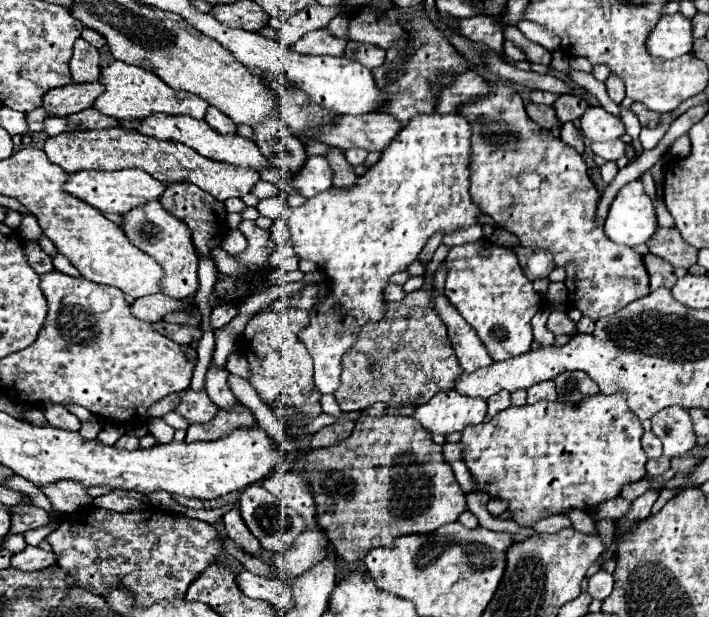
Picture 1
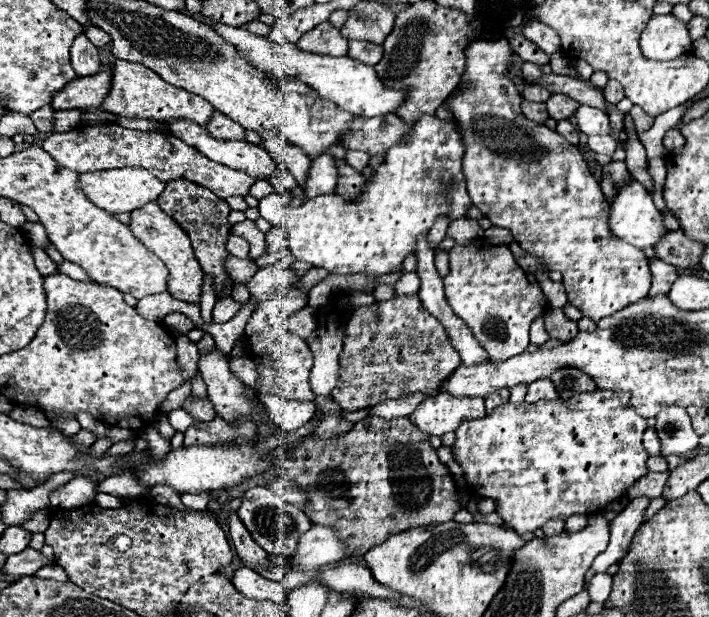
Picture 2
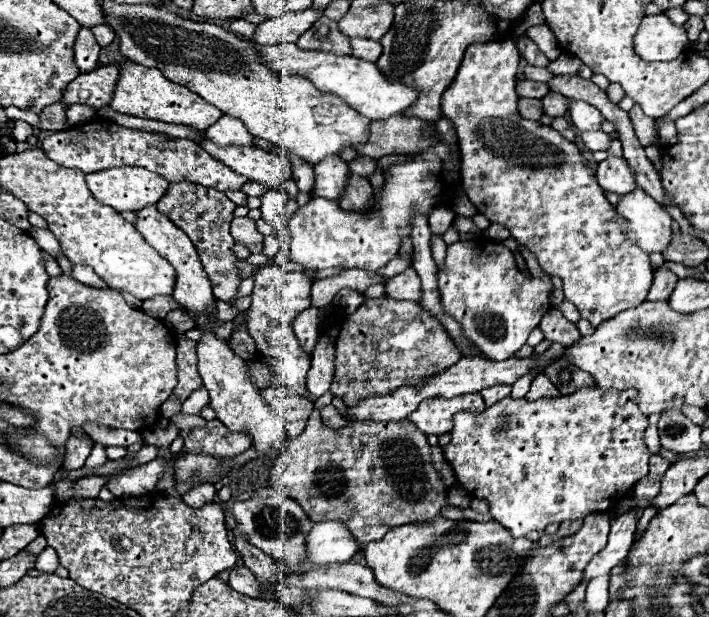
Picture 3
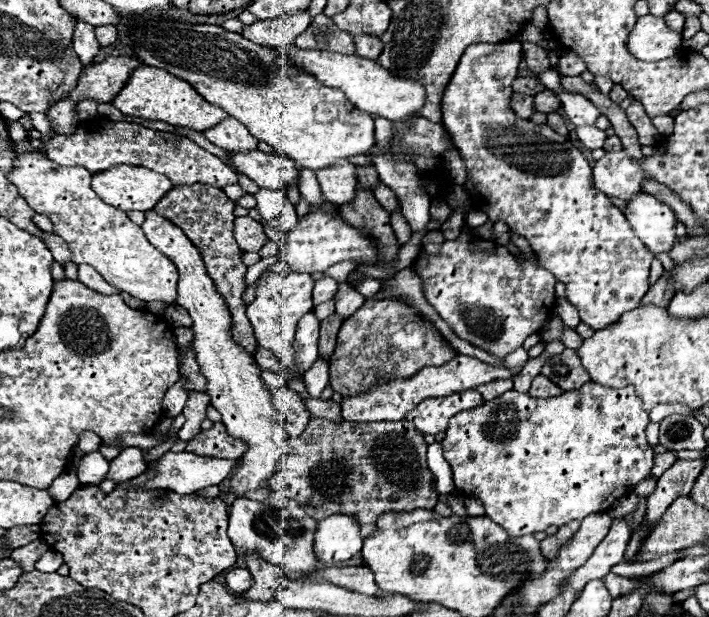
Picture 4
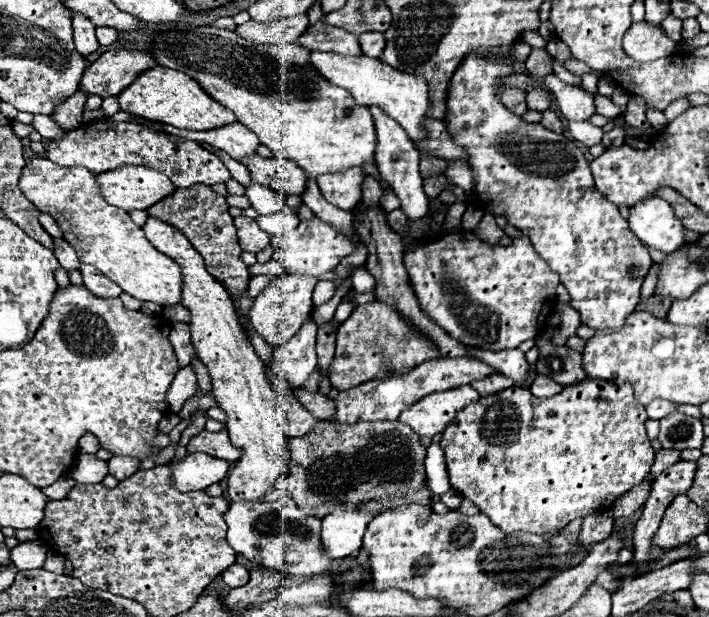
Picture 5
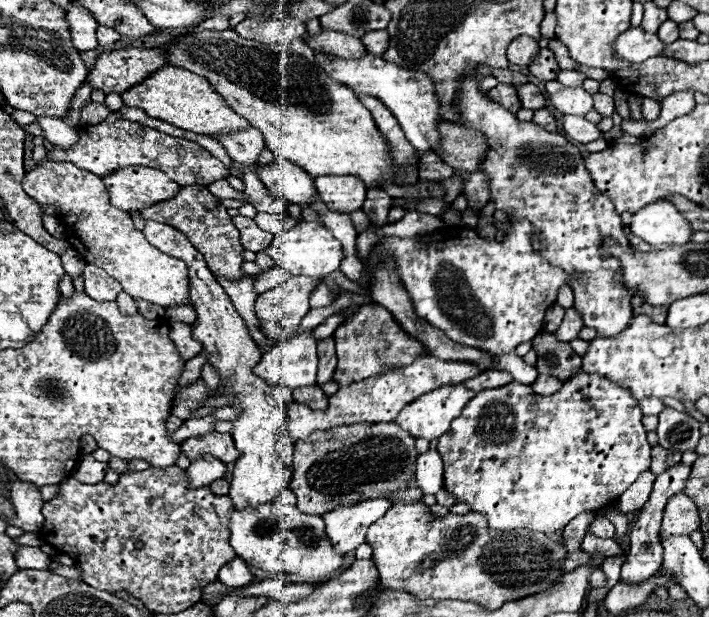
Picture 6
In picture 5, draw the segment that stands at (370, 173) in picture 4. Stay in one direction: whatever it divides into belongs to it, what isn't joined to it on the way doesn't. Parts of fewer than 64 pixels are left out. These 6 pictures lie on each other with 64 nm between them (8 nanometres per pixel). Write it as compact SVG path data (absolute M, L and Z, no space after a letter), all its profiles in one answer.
M364 174L364 182L362 182L362 200L366 206L380 206L380 198L382 198L382 188L380 182L374 176Z

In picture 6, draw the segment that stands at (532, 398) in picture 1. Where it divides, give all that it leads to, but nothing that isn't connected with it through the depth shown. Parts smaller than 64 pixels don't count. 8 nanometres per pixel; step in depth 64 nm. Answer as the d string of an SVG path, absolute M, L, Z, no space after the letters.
M538 376L536 382L532 384L532 390L540 396L552 396L554 392L560 390L560 386L562 386L562 382L552 376Z

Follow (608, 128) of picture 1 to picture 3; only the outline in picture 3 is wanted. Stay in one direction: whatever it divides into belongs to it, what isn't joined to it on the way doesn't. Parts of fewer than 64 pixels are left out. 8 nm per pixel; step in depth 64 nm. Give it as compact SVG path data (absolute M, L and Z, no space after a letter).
M572 100L570 118L578 130L598 130L606 120L594 106L580 100Z

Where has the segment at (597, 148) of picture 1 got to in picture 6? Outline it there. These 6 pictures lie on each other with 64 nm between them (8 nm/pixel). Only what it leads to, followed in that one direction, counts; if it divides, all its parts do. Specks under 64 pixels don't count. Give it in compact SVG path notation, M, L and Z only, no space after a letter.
M562 116L562 126L564 126L564 132L566 132L572 140L576 140L576 142L580 142L580 144L594 142L594 140L598 140L598 136L602 134L596 124L588 122L586 118L580 118L580 116Z

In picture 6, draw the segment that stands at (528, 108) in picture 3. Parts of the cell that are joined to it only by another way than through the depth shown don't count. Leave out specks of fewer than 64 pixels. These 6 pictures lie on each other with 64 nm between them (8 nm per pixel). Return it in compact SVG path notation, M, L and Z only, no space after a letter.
M498 84L496 88L492 88L492 90L488 92L488 96L490 96L490 100L502 104L502 106L504 106L506 110L510 110L510 112L522 110L522 102L520 102L520 98L518 98L516 86L512 86L512 84Z

